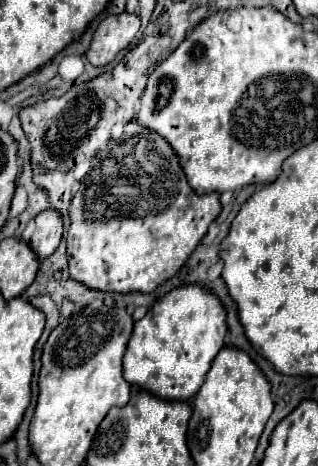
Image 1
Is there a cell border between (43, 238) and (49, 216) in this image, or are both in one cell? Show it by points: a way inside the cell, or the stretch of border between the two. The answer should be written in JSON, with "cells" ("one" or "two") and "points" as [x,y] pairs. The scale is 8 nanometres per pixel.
{"cells":"one","points":[[47,227]]}

